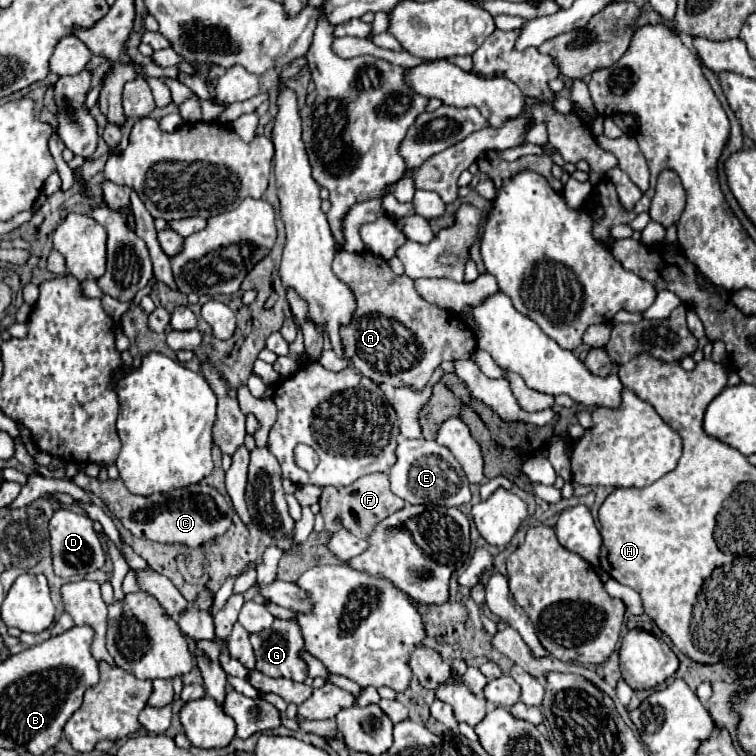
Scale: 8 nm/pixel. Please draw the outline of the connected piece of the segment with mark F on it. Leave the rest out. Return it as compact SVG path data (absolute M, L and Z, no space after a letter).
M368 474L364 478L358 478L354 484L342 486L342 488L326 486L322 488L322 496L320 496L320 512L326 522L326 532L334 534L340 528L346 528L358 538L368 538L372 528L380 520L398 512L402 506L404 506L404 500L396 498L396 494L392 494L390 490L388 474Z

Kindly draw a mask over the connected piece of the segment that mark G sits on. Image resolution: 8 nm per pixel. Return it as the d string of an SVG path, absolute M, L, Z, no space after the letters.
M276 618L272 628L250 636L254 654L256 654L256 670L270 678L290 678L294 682L304 682L308 676L308 666L298 658L298 652L304 648L304 638L300 634L300 626L296 620L280 620Z

